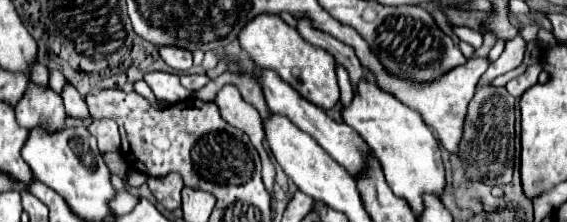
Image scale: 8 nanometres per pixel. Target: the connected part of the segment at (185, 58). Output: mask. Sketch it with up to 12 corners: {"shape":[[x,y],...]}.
{"shape":[[159,48],[161,58],[177,72],[193,66],[193,54],[182,48]]}

